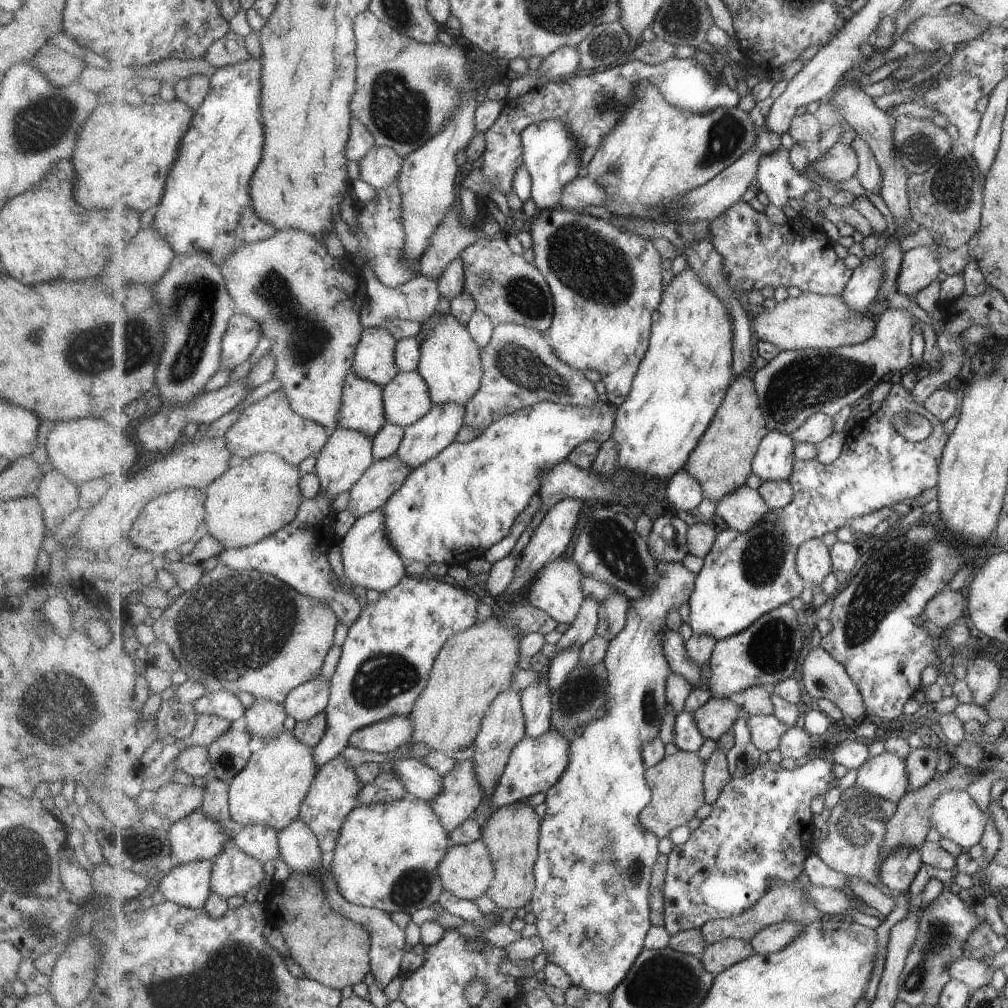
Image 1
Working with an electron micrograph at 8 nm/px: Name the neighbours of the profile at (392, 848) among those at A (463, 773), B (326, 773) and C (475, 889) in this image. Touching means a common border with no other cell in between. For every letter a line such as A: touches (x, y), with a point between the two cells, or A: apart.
A: touches (438, 816)
B: touches (341, 829)
C: touches (439, 868)

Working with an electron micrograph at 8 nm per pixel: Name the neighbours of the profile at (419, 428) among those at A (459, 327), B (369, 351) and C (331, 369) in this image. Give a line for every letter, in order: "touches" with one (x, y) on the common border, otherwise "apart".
A: touches (450, 401)
B: apart
C: apart

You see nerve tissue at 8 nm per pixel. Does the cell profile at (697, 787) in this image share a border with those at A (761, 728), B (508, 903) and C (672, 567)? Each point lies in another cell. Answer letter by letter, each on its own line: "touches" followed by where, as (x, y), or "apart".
A: apart
B: apart
C: touches (646, 805)

